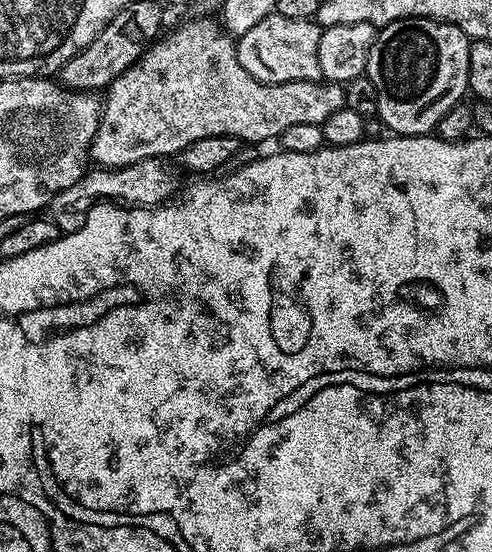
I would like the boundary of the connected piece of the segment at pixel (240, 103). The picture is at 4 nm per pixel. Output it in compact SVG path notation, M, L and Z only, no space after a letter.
M211 16L192 17L187 19L168 38L157 40L151 47L145 49L144 53L131 67L129 67L120 77L115 77L111 85L106 90L106 96L102 101L100 110L100 126L92 140L92 148L90 157L97 166L105 169L120 169L123 165L130 163L138 163L147 157L158 157L168 159L168 156L179 155L186 147L190 147L190 143L198 143L198 139L206 139L210 135L232 136L240 138L241 142L248 141L268 141L271 139L279 139L288 127L297 126L298 123L323 125L325 119L332 115L334 111L345 108L344 88L340 83L321 83L320 81L295 81L294 83L261 83L258 79L254 79L254 75L250 75L250 71L246 71L246 67L242 67L242 63L238 63L238 55L233 38L225 33L223 28Z

